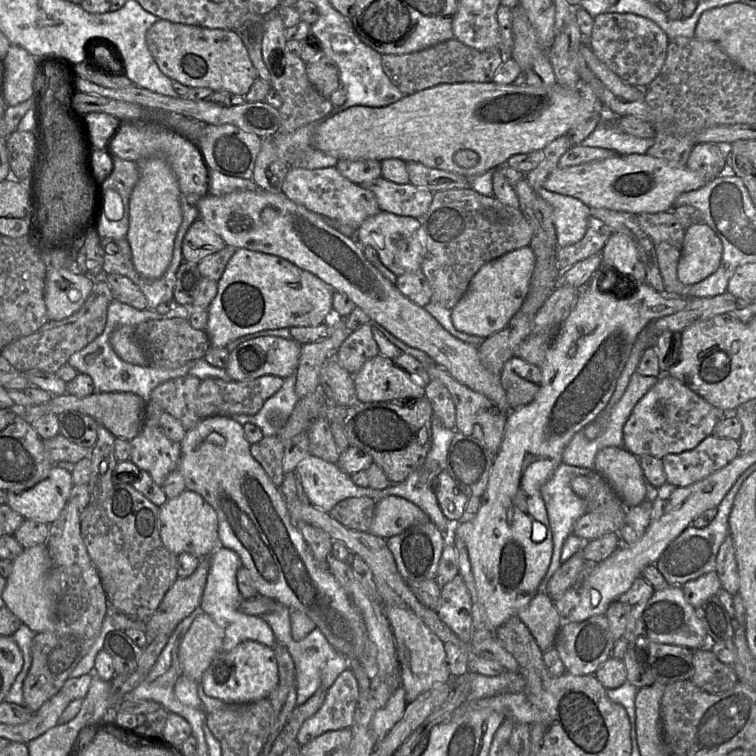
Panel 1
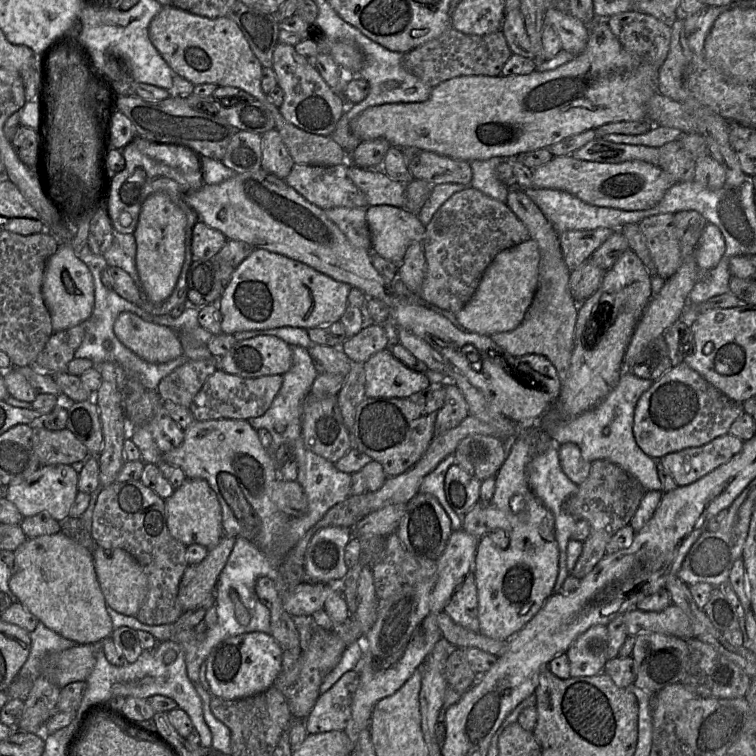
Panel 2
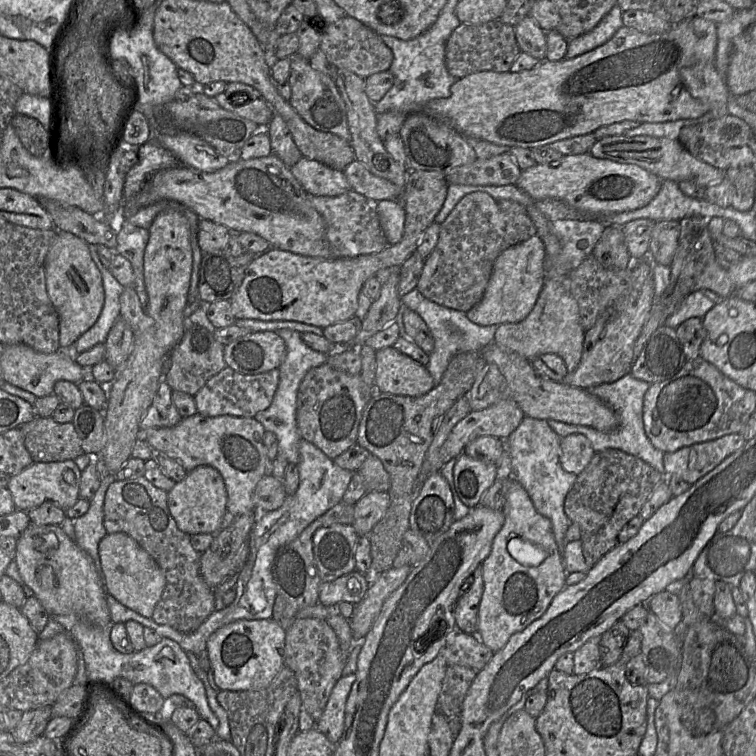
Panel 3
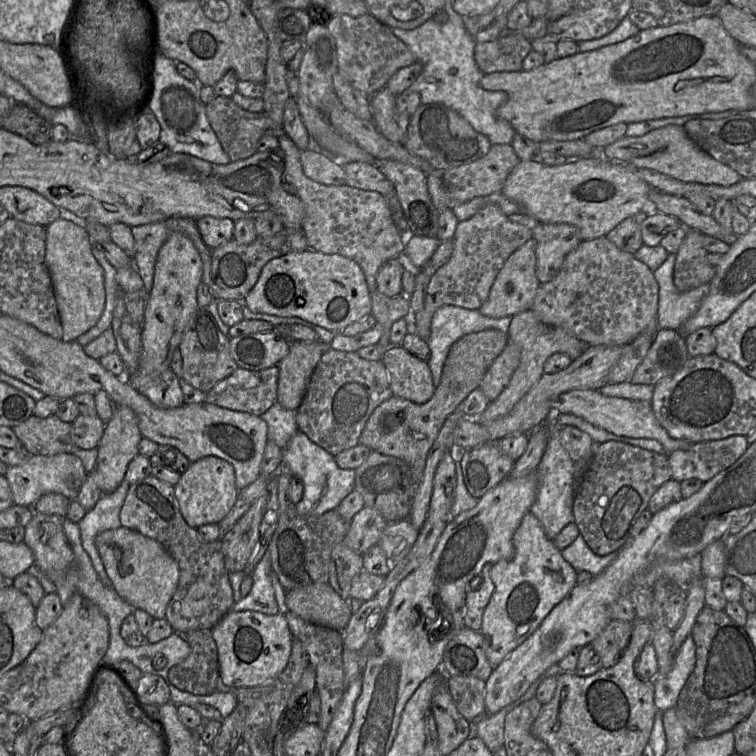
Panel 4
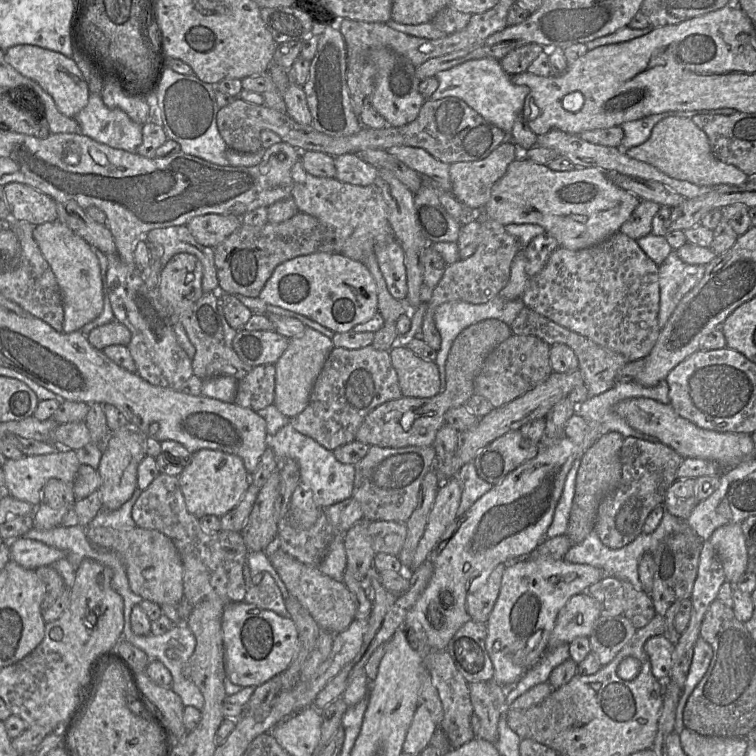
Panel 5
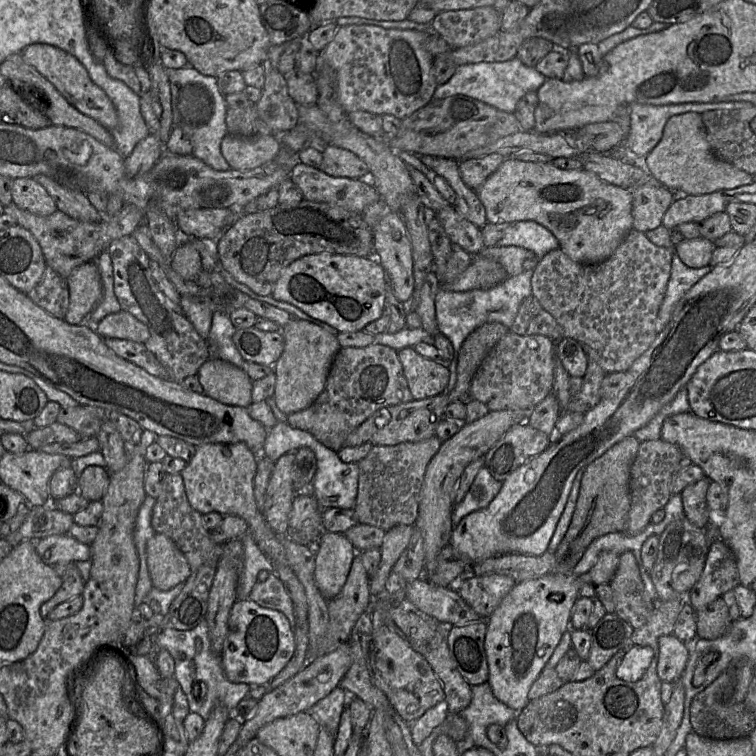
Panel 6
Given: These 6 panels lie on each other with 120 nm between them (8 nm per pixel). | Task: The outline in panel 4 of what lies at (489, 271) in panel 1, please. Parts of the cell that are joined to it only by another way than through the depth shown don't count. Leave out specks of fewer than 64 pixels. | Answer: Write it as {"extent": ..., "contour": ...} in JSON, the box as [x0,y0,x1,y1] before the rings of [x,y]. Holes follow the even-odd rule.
{"extent":[479,237,540,318],"contour":[[[531,237],[517,248],[504,262],[485,302],[479,307],[481,314],[491,318],[514,316],[530,310],[540,282],[536,277],[536,242]]]}

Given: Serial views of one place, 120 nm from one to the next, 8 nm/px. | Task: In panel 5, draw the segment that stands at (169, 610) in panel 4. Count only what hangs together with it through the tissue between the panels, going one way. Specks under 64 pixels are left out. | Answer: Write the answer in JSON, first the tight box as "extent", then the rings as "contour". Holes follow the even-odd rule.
{"extent":[131,474,248,606],"contour":[[[160,474],[141,492],[131,516],[136,527],[157,530],[168,536],[177,548],[183,564],[183,597],[196,606],[209,594],[220,596],[226,606],[244,600],[247,592],[243,567],[248,549],[239,532],[206,532],[199,519],[185,505],[179,477]]]}

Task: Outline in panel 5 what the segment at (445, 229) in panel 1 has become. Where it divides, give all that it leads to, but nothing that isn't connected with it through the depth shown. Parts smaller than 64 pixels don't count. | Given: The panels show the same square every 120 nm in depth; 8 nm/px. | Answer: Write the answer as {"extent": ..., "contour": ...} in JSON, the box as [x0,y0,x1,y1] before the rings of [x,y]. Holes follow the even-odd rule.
{"extent":[420,219,520,350],"contour":[[[491,219],[480,222],[480,241],[475,252],[468,258],[447,265],[441,280],[435,286],[431,299],[426,304],[420,337],[432,348],[438,350],[441,336],[434,322],[436,309],[449,301],[465,301],[482,304],[491,300],[507,285],[511,263],[520,250],[518,240],[506,231],[504,225]]]}

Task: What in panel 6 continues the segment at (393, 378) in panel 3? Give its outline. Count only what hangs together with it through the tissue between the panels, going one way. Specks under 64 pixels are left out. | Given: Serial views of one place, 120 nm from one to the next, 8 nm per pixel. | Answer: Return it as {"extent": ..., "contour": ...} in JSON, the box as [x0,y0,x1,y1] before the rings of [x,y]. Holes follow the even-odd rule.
{"extent":[397,347,450,399],"contour":[[[405,347],[397,354],[414,399],[430,398],[447,388],[450,380],[449,365],[422,356],[413,347]]]}

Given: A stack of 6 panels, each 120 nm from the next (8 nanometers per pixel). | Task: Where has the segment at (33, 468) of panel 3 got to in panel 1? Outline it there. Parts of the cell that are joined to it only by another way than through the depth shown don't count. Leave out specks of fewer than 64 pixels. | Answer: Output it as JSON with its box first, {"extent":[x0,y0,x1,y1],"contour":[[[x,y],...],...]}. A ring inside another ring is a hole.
{"extent":[7,466,73,524],"contour":[[[53,466],[47,476],[34,486],[25,490],[8,490],[7,505],[26,520],[51,524],[59,517],[67,504],[73,486],[71,473]]]}

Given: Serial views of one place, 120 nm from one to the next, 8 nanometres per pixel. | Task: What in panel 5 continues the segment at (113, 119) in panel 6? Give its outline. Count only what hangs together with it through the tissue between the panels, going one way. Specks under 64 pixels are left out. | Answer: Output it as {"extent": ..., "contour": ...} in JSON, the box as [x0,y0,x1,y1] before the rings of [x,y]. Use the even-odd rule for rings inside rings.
{"extent":[5,45,89,117],"contour":[[[15,45],[5,50],[5,60],[20,74],[35,81],[55,102],[57,109],[75,117],[89,102],[89,86],[76,62],[59,52],[35,45]]]}

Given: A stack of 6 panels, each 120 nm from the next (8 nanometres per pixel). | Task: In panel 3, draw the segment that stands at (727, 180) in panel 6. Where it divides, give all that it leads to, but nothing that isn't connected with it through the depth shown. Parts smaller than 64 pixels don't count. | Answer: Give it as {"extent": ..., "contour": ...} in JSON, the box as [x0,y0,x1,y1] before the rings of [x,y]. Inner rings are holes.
{"extent":[589,136,725,187],"contour":[[[607,136],[595,141],[589,154],[595,158],[608,159],[618,163],[635,164],[655,174],[662,180],[693,181],[707,187],[721,182],[725,171],[711,166],[690,154],[677,139],[657,138],[651,136],[627,137]]]}

